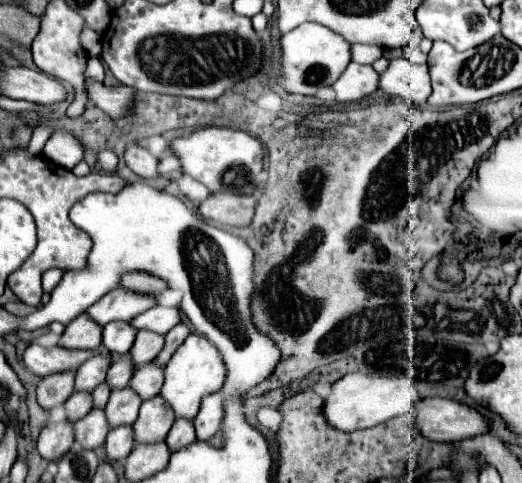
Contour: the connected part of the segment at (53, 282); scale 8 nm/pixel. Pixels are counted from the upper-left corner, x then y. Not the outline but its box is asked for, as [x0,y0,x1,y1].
[42,269,62,293]

